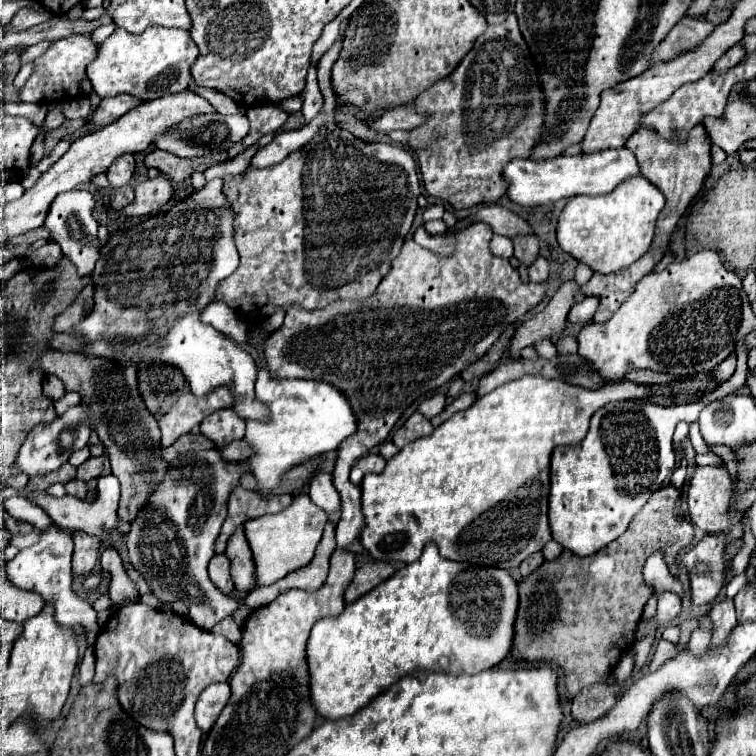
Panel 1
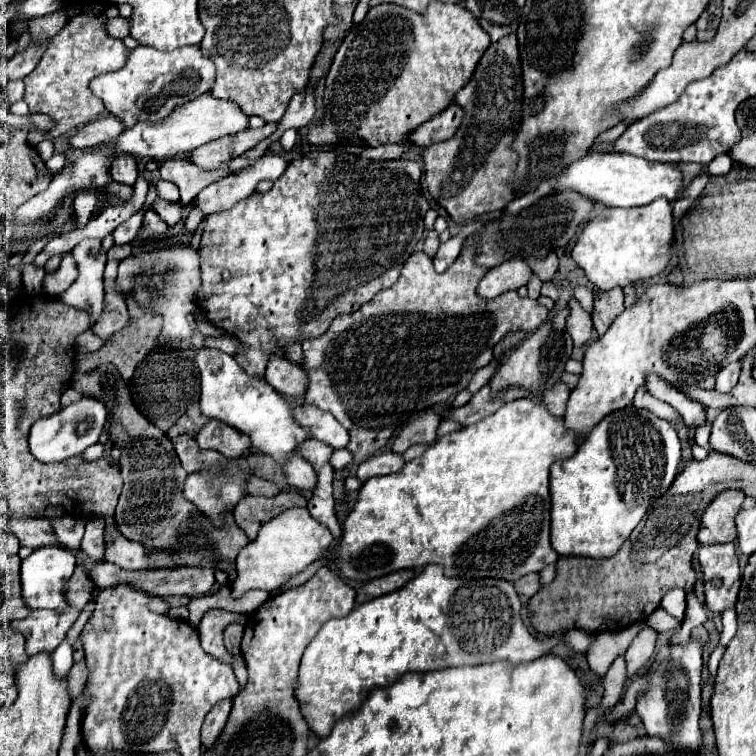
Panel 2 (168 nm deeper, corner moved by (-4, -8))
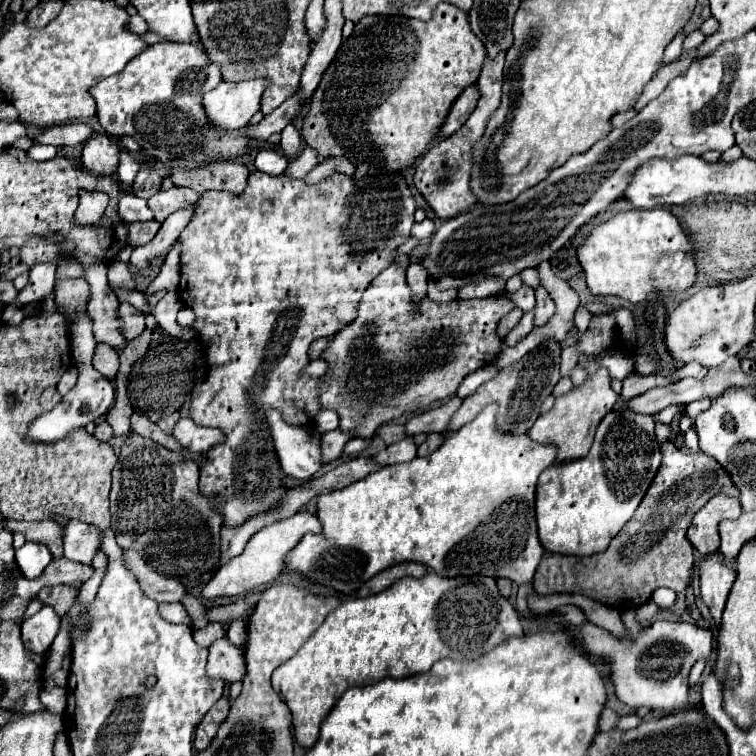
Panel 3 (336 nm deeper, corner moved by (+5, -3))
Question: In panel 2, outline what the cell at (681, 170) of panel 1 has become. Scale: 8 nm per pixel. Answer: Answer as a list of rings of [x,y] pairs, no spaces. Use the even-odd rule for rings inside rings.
[[[683,163],[685,167],[681,167],[683,171],[685,171],[685,187],[697,177],[697,175],[703,175],[705,173],[705,167],[701,167],[701,165],[697,165],[697,163]]]

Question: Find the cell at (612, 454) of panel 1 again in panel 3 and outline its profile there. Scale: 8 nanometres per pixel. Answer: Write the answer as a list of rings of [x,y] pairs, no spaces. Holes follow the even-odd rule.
[[[612,410],[608,412],[596,428],[594,444],[584,458],[554,462],[548,466],[540,478],[536,488],[536,520],[538,520],[538,536],[542,546],[548,552],[574,554],[574,556],[590,556],[596,552],[604,552],[610,540],[620,532],[620,528],[632,518],[640,500],[644,498],[652,478],[660,468],[660,442],[656,440],[654,428],[656,422],[664,422],[658,418],[660,414],[636,414],[632,410]]]

